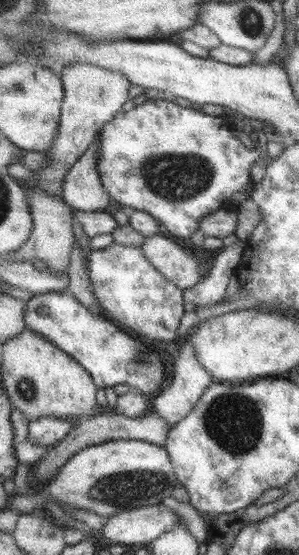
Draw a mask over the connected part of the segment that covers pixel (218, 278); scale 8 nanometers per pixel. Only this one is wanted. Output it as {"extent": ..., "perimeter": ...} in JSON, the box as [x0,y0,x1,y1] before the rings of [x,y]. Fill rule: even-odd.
{"extent":[184,240,246,307],"perimeter":[[[238,240],[215,252],[215,262],[209,275],[184,290],[184,301],[193,301],[197,306],[206,307],[223,302],[229,279],[234,275],[238,263],[241,263],[245,248],[246,242]]]}

